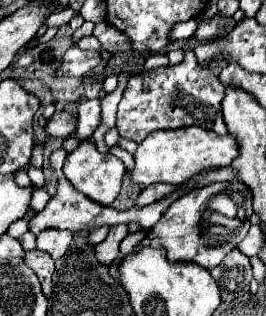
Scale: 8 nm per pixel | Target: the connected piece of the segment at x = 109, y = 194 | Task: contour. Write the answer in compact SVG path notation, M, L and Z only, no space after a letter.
M81 141L63 165L63 173L73 181L75 189L101 205L111 205L119 195L123 169L123 161L111 153L99 153L91 141Z

